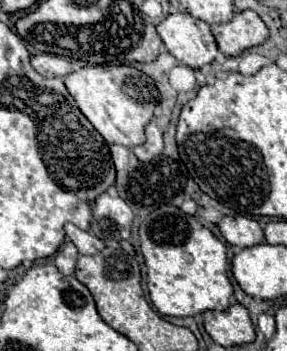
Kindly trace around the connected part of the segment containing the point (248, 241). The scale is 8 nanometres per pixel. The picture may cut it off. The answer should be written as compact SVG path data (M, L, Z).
M225 215L217 223L223 239L235 247L253 247L261 243L263 229L259 227L259 222L251 215Z

